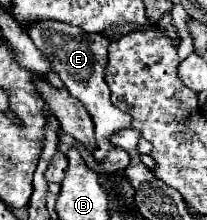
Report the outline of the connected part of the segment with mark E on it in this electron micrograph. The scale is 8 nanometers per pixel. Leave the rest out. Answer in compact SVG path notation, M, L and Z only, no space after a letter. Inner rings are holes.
M36 22L28 26L28 36L34 40L36 48L40 48L46 58L52 62L52 68L60 74L66 90L78 98L88 114L94 120L96 126L96 148L94 148L94 158L98 164L104 162L110 150L114 150L110 138L116 134L116 130L124 130L132 126L132 116L116 108L110 100L110 90L108 84L104 82L104 64L108 64L108 44L110 40L102 34L84 34L78 26L68 26L64 22Z

